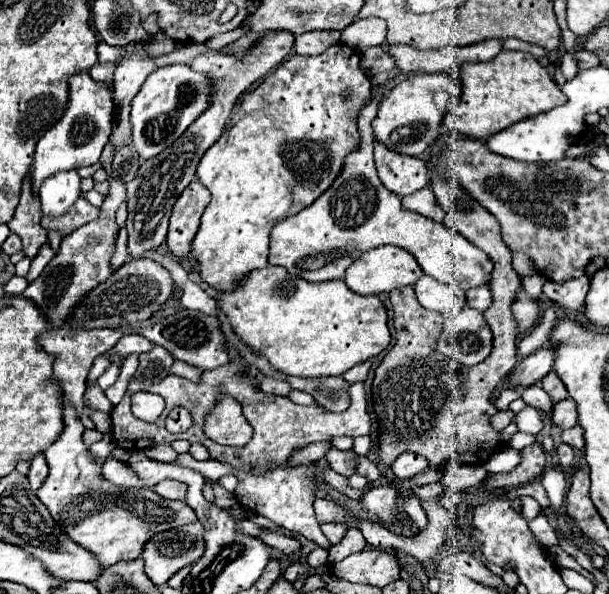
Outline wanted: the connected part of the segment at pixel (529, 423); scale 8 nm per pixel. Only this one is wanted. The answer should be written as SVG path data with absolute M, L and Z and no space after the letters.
M524 407L516 415L516 425L518 425L518 431L522 431L522 433L538 435L542 431L542 415L534 407Z

